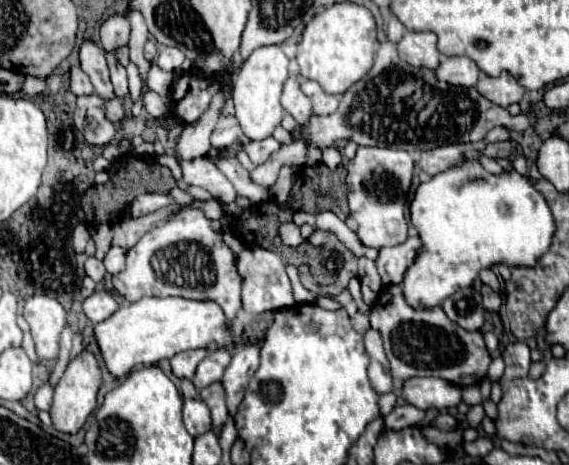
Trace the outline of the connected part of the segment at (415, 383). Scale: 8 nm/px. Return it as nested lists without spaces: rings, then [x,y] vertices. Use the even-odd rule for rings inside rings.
[[[410,378],[404,382],[402,398],[420,410],[442,410],[458,406],[462,390],[442,378]]]

